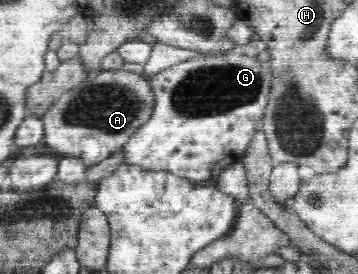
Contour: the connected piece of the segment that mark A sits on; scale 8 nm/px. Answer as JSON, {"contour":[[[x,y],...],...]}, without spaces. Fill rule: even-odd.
{"contour":[[[99,69],[98,75],[95,75],[93,78],[89,78],[86,81],[77,84],[73,89],[70,89],[68,92],[65,92],[63,95],[43,116],[42,120],[44,121],[45,126],[45,137],[46,145],[52,148],[51,153],[61,154],[62,156],[67,155],[78,155],[79,157],[84,157],[85,163],[87,166],[91,166],[89,171],[87,171],[86,179],[100,182],[101,179],[107,178],[109,175],[113,174],[113,171],[122,165],[126,161],[126,151],[124,146],[127,145],[128,141],[135,135],[142,125],[145,125],[153,113],[157,109],[157,98],[155,98],[155,92],[151,83],[150,77],[147,77],[143,74],[133,73],[133,71],[125,71],[125,69],[115,69],[115,71],[103,71]]]}

